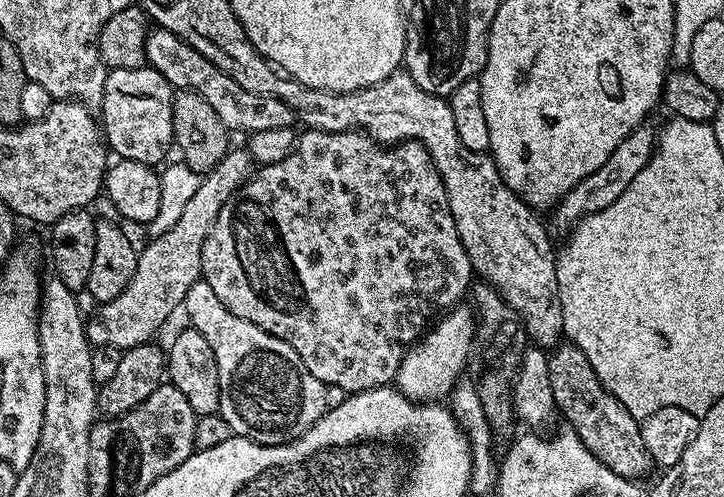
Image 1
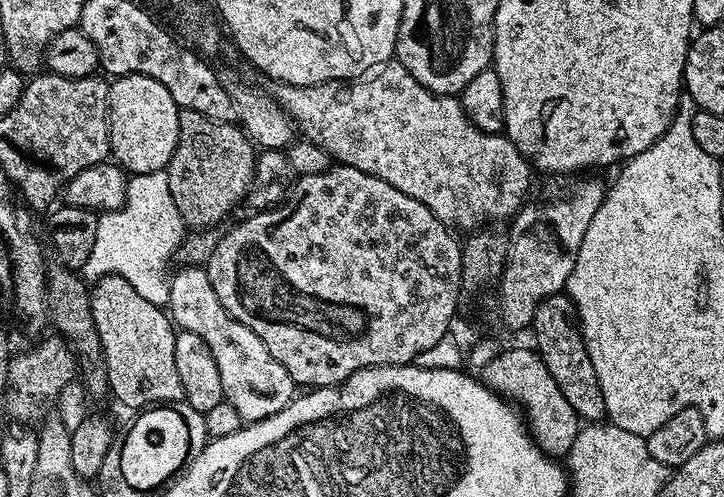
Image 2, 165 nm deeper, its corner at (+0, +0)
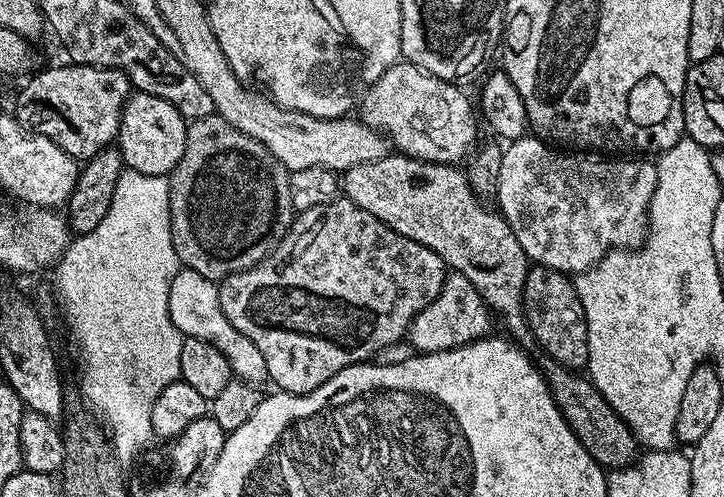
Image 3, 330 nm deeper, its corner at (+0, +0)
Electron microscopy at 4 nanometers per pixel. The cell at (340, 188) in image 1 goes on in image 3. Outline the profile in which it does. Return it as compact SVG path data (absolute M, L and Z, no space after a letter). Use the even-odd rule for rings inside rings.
M337 198L330 201L329 204L314 206L310 210L299 213L293 219L292 225L281 240L279 248L271 256L267 256L262 263L256 264L252 268L236 272L233 276L227 276L226 279L219 281L218 287L220 305L226 314L226 318L238 331L246 334L246 338L250 338L250 342L254 342L254 346L258 346L262 358L266 358L268 380L271 383L276 383L275 387L281 392L291 392L294 396L301 396L307 392L318 390L318 386L322 386L327 380L334 378L334 374L338 374L344 368L349 368L352 364L371 361L382 347L403 341L409 326L412 324L412 319L427 304L434 302L434 298L438 298L445 275L444 259L433 250L396 233L394 229L376 218L374 214L362 210L362 207L356 206L354 202L345 198Z

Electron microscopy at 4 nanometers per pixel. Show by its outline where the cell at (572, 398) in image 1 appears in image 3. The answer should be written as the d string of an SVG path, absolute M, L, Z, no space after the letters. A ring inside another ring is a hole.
M529 267L524 287L524 317L534 334L539 351L567 368L587 369L586 318L575 283L565 273L555 272L552 268Z

